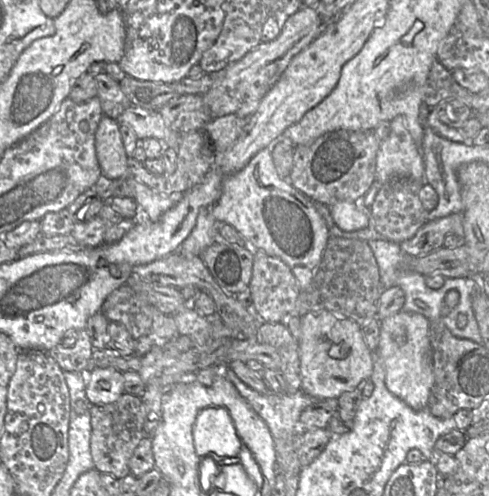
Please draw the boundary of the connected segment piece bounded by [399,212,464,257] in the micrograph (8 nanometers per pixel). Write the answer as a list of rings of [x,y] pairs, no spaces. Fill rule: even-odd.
[[[462,212],[426,221],[411,239],[399,245],[409,256],[418,257],[443,247],[444,239],[450,233],[464,237]]]

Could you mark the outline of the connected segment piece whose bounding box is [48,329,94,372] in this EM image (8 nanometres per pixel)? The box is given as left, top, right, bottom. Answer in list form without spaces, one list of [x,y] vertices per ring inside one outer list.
[[[84,329],[78,331],[76,343],[72,347],[65,348],[58,345],[50,349],[48,354],[63,371],[85,372],[86,365],[93,351],[89,336]]]

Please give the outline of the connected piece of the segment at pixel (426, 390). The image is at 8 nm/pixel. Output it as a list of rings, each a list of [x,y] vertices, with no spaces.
[[[399,311],[381,320],[379,325],[376,350],[383,361],[387,389],[414,411],[426,409],[434,383],[430,321],[422,314]]]

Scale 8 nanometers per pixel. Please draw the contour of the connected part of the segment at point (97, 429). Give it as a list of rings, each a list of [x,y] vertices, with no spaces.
[[[123,393],[115,402],[92,405],[90,451],[94,468],[117,480],[130,474],[129,461],[135,448],[146,437],[141,397]]]

